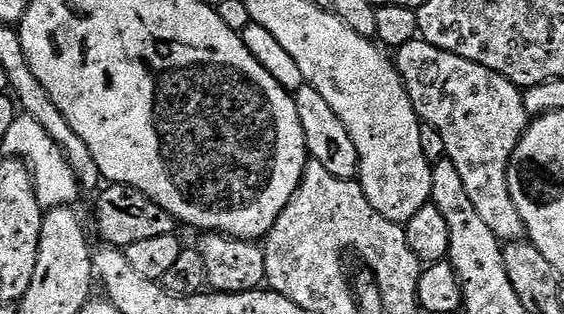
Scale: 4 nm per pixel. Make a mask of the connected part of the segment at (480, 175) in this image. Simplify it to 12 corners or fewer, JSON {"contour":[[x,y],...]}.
{"contour":[[417,37],[394,52],[409,101],[504,244],[523,91]]}

